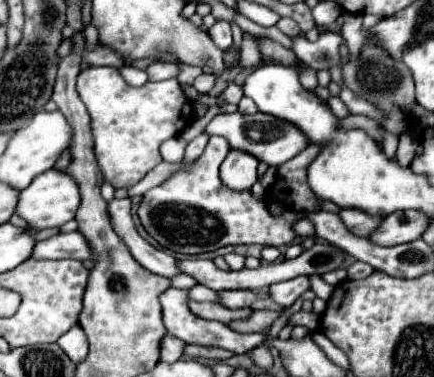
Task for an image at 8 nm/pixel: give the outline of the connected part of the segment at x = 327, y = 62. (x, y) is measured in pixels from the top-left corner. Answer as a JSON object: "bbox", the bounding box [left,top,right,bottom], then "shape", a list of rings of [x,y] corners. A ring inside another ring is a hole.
{"bbox":[291,33,341,69],"shape":[[[323,33],[315,43],[305,35],[291,37],[295,55],[311,69],[329,69],[331,65],[339,65],[339,45],[341,37],[335,33]]]}

